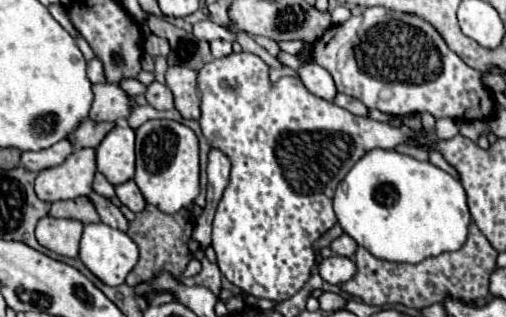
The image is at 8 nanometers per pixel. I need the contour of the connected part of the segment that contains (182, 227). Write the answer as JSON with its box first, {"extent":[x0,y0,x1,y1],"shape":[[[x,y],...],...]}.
{"extent":[126,205,194,287],"shape":[[[146,205],[144,211],[140,211],[140,215],[136,215],[130,229],[132,229],[132,233],[140,235],[140,241],[134,241],[140,249],[140,259],[134,265],[134,269],[130,271],[130,275],[126,277],[126,283],[130,287],[134,287],[140,281],[152,279],[158,271],[168,271],[170,275],[180,277],[182,271],[186,269],[186,265],[194,259],[194,255],[188,249],[188,241],[194,231],[194,217],[192,217],[190,209],[182,209],[174,215],[168,215],[168,213],[162,213],[160,209],[156,209],[154,205]]]}

